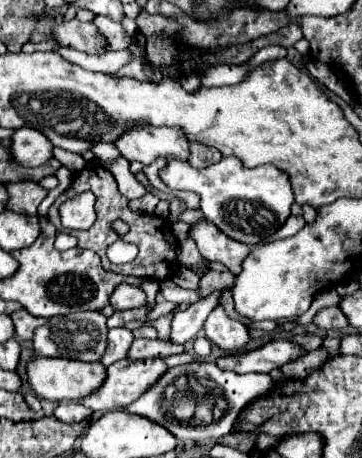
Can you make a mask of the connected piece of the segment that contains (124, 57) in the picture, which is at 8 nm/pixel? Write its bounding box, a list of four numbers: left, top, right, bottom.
[53,47,131,73]

